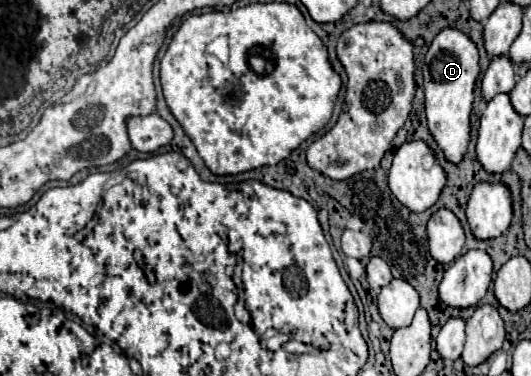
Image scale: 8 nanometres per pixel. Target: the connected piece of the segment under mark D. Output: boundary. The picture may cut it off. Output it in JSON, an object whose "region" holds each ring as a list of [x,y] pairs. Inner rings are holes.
{"region":[[[443,29],[431,43],[423,65],[427,127],[449,163],[459,165],[469,145],[469,115],[473,87],[479,75],[479,51],[475,43],[457,29]]]}

